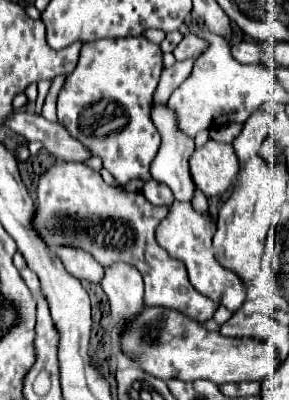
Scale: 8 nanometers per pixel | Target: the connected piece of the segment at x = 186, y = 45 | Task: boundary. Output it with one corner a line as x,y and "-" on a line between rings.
187,34
181,40
181,44
173,50
173,56
177,60
187,60
187,58
191,58
195,54
201,54
205,48
207,48
207,40
201,40
199,36
193,36
193,34

